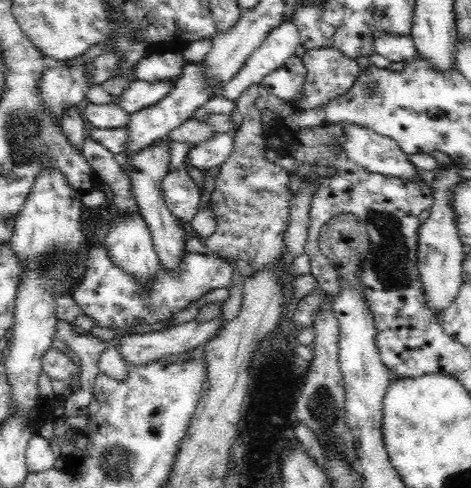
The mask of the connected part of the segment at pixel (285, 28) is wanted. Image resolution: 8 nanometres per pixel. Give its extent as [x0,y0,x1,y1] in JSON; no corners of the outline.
[222,21,301,100]

